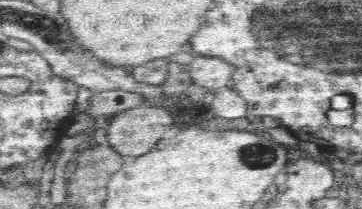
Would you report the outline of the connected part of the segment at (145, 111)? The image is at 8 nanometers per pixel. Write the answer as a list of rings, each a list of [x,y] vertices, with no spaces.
[[[147,103],[115,114],[104,122],[109,145],[123,157],[138,157],[152,151],[152,147],[156,147],[157,142],[172,132],[173,125],[174,119],[168,110],[168,105]]]

